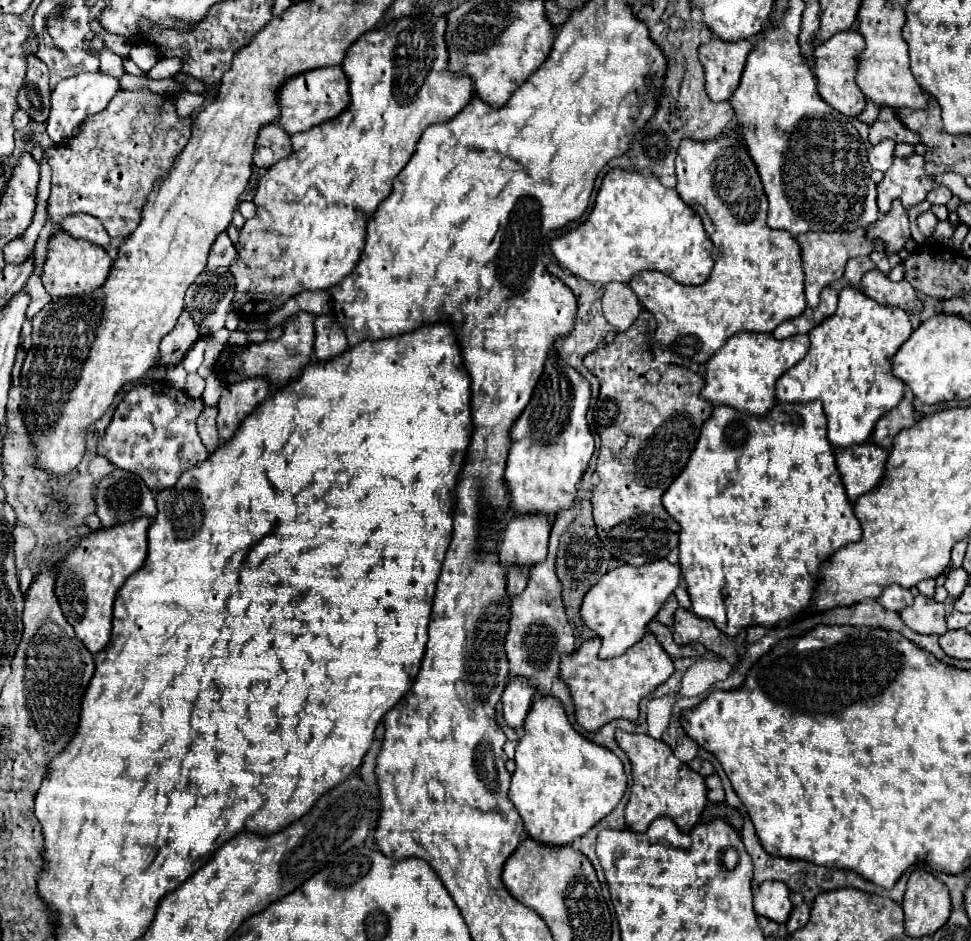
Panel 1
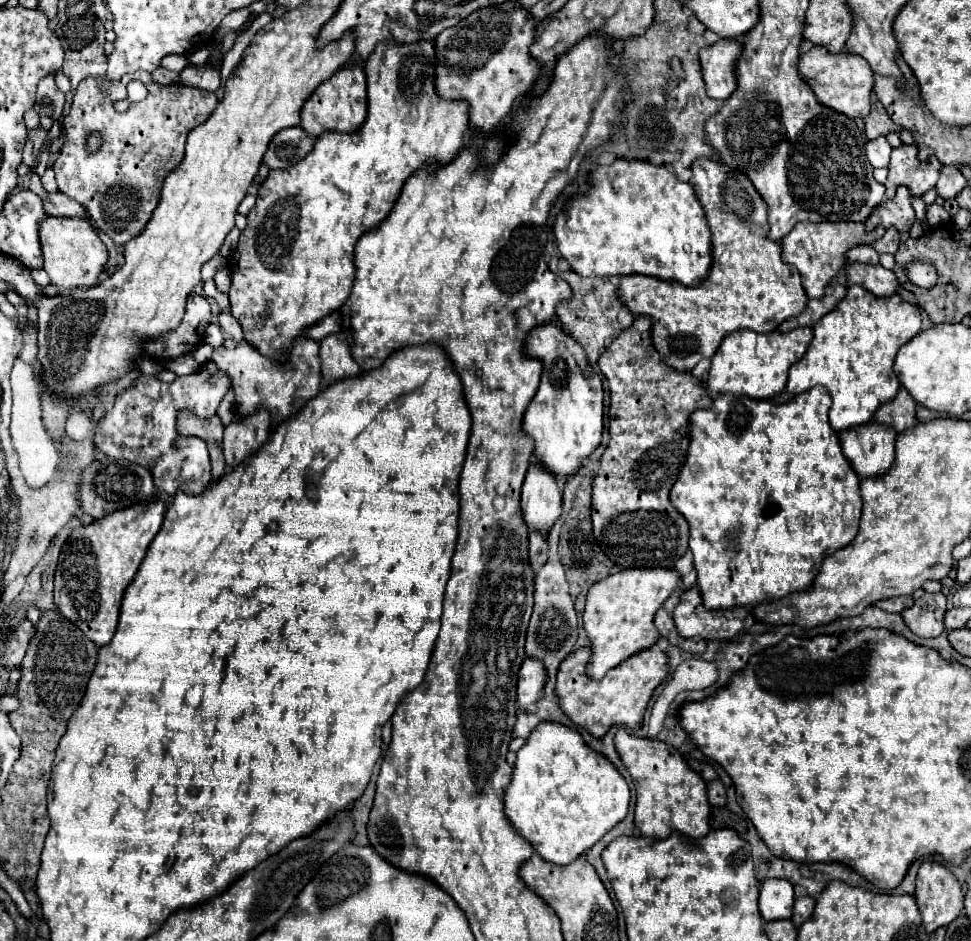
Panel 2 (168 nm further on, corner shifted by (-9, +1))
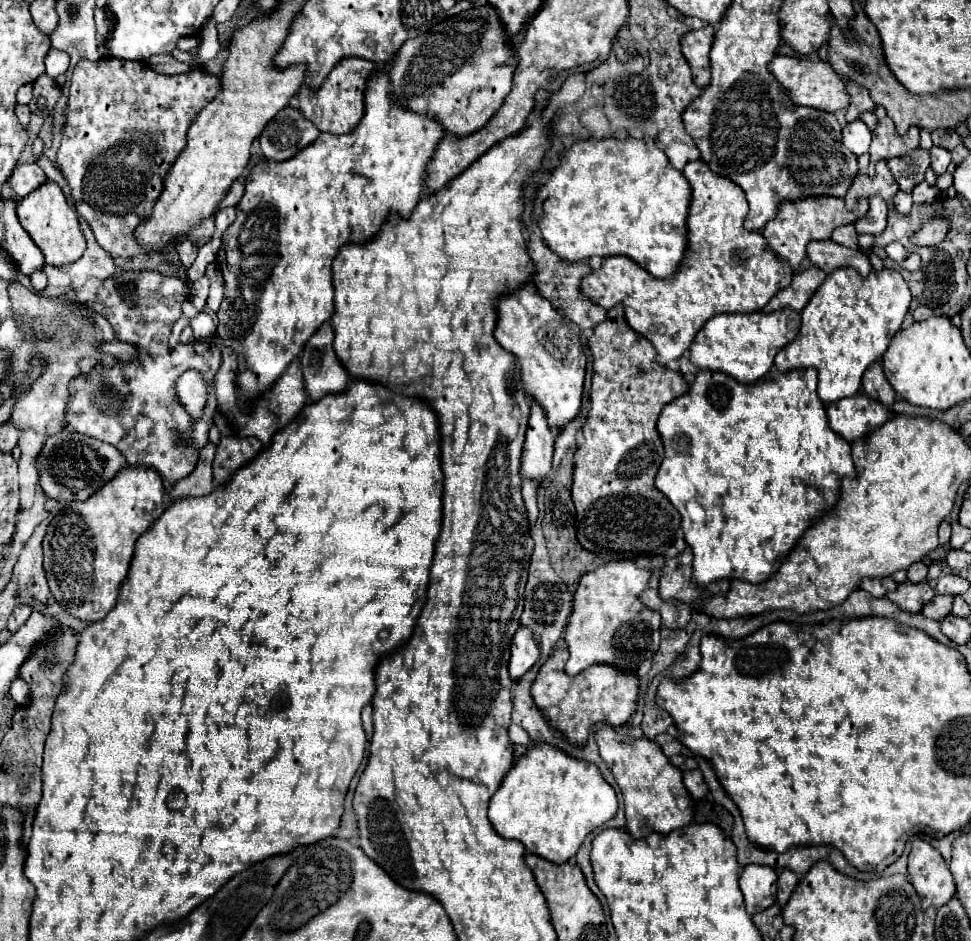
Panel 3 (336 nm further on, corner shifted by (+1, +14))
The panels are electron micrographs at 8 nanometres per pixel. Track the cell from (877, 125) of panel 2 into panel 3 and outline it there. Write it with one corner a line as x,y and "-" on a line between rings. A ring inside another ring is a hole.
848,82
846,88
848,88
848,94
852,98
850,106
846,110
846,122
858,120
862,112
874,112
876,104
872,102
872,98
870,98
870,94
868,94
868,90
864,86
860,86
856,82

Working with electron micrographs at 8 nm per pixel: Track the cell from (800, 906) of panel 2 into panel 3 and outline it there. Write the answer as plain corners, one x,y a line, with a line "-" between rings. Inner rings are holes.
784,870
778,878
778,904
786,906
786,902
790,900
794,888
798,884
798,876
792,874
792,870

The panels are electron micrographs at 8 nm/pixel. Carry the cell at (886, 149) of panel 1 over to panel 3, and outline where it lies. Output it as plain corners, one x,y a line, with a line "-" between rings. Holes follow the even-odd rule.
856,120
848,126
844,126
842,130
842,142
848,150
852,150
854,154
866,154
872,142
872,132
868,130
868,126
862,120

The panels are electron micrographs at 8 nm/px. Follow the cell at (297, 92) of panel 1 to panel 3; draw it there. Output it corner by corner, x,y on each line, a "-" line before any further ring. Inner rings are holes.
346,58
340,60
324,84
316,90
308,88
306,84
298,92
298,110
322,132
332,134
346,134
354,130
364,114
364,90
368,76
376,70
376,64
364,58

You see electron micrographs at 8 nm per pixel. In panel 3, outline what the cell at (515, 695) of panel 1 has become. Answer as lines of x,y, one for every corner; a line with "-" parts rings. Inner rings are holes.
522,626
518,628
518,632
514,634
512,644
510,644
510,654
512,654
510,666
508,666
510,678
520,680
540,656
540,648
534,642
534,634
528,628
522,628

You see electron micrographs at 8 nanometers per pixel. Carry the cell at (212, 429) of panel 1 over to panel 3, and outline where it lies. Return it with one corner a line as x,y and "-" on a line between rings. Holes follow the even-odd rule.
208,442
202,448
198,464
196,464
196,470
188,478
180,480
178,484
172,487
170,500
178,500
182,496
204,496
204,494
212,492
212,488
214,488
214,478
212,478
214,450
216,450
216,446
212,442

